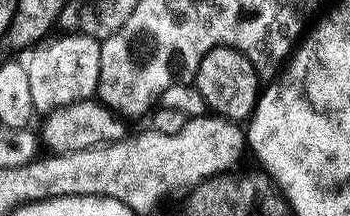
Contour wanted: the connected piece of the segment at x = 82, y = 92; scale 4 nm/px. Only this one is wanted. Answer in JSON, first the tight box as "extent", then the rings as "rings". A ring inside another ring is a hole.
{"extent":[24,34,101,114],"rings":[[[60,34],[57,40],[52,39],[37,43],[27,53],[28,60],[24,64],[30,82],[32,111],[36,114],[47,114],[74,102],[93,99],[100,81],[101,41],[83,34]]]}

